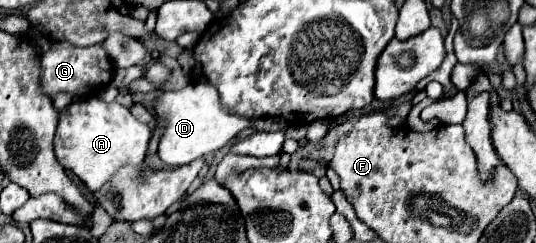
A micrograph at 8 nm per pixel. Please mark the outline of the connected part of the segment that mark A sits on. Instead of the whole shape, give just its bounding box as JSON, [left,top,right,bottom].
[54,96,152,192]

